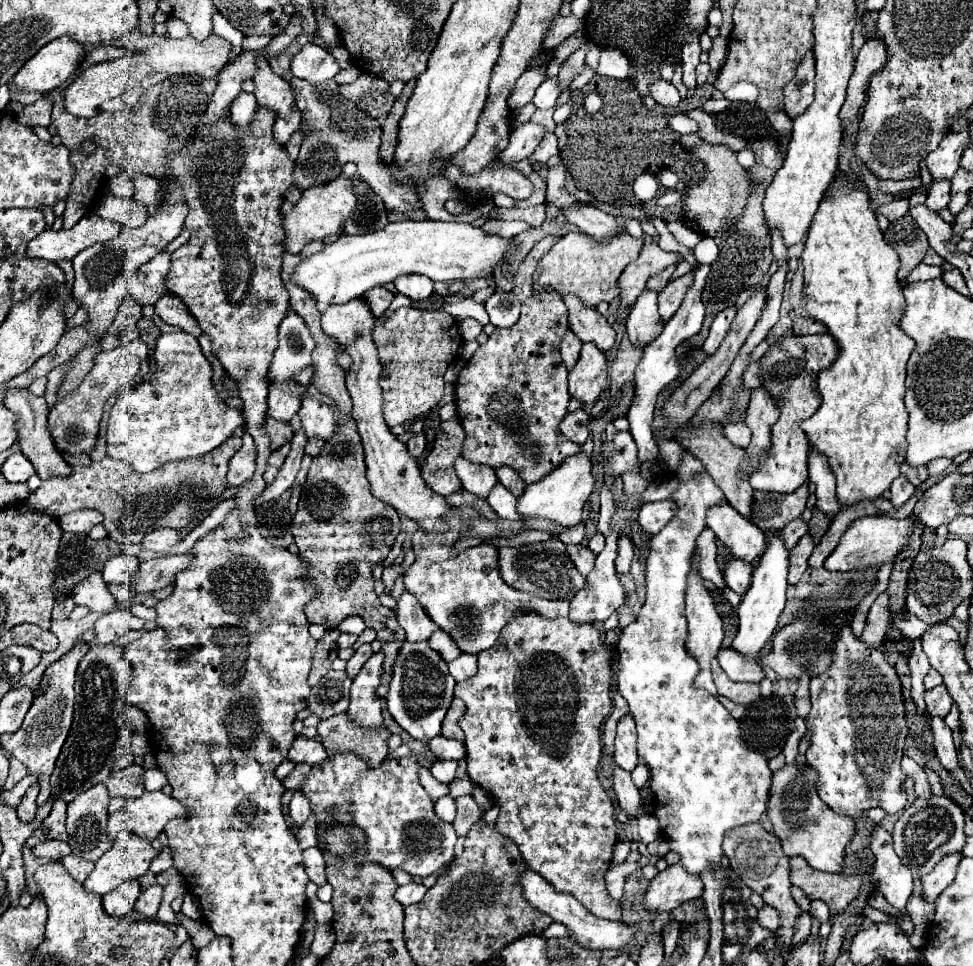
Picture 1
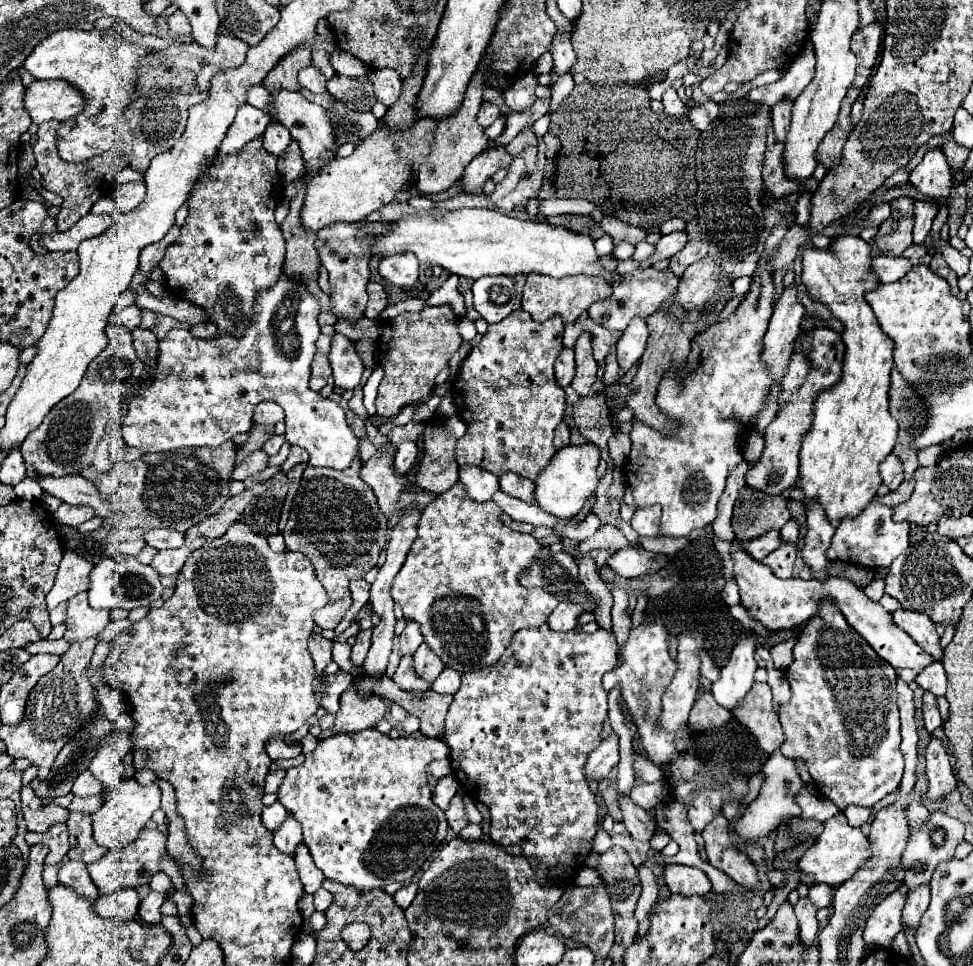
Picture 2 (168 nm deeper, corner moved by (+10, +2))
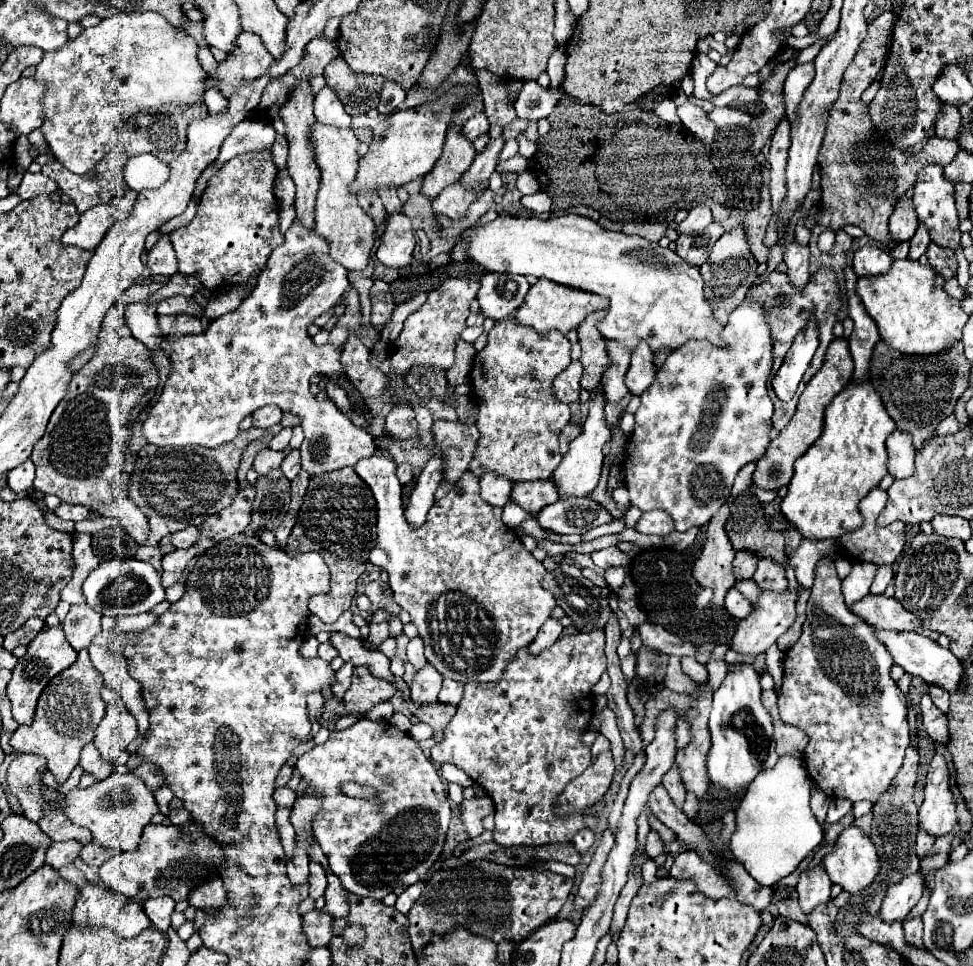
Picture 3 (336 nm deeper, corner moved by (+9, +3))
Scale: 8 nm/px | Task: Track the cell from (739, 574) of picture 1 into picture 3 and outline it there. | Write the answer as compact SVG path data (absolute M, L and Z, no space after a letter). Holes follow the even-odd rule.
M731 587L725 597L725 609L733 619L741 619L747 617L747 613L751 613L751 603L735 587Z

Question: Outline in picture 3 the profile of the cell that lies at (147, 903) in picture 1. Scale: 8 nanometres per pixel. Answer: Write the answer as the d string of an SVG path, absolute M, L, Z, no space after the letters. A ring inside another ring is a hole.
M155 897L143 901L143 911L153 921L153 927L161 933L167 933L171 927L171 913L175 909L175 901L171 897Z

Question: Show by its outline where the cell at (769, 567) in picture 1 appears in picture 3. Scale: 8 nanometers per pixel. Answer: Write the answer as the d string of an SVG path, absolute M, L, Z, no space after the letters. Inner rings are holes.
M743 665L737 671L729 673L721 687L713 695L713 711L709 719L711 747L707 753L707 777L713 785L727 789L729 797L739 797L747 791L751 781L763 771L771 769L779 755L775 753L773 721L767 709L761 703L761 685L759 673L751 665ZM739 711L745 711L747 723L743 729L731 727L731 717Z

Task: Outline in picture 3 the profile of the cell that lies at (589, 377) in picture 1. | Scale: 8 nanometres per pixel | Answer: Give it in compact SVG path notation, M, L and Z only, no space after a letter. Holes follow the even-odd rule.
M607 311L591 313L581 327L577 329L579 343L581 343L581 363L583 363L583 377L581 377L581 387L587 391L595 391L603 371L609 365L607 359L607 349L605 349L605 339L597 331L597 323L601 317L605 317Z

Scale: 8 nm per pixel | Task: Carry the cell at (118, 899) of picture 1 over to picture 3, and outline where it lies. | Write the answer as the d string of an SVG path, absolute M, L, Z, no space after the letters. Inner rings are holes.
M127 901L121 911L117 913L115 921L113 921L113 929L117 931L119 937L123 939L131 939L137 937L143 929L151 927L149 917L143 913L141 905L137 901Z

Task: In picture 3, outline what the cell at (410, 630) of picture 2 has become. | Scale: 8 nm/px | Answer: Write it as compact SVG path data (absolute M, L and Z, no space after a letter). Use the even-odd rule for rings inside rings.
M415 637L415 639L409 641L409 645L407 645L407 661L415 669L423 669L423 665L427 665L427 659L423 655L423 641L421 641L421 637Z

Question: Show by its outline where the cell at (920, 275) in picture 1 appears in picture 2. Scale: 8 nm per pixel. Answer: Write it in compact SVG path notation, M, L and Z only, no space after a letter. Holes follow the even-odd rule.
M878 256L872 260L872 270L880 276L882 284L888 284L888 282L894 282L902 276L908 274L908 270L912 270L912 262L904 256L900 258L888 258L888 256Z

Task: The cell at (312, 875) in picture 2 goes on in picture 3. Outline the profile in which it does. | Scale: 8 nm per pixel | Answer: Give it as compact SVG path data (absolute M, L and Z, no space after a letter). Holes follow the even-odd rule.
M311 861L309 863L309 869L311 869L311 875L309 875L309 897L311 899L319 899L323 897L325 893L325 887L327 887L327 877L325 877L325 871L319 863Z

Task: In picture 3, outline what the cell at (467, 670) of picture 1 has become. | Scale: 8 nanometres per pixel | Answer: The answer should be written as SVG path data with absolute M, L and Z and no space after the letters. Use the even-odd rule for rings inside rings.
M443 679L443 687L439 691L439 703L445 705L459 705L463 695L463 683L453 679Z

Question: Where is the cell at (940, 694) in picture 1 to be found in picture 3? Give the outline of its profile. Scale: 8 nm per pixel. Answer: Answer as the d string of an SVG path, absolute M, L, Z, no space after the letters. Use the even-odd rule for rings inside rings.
M923 695L923 697L921 697L919 709L921 709L921 719L923 719L923 725L925 725L927 735L929 735L935 743L947 745L947 743L949 743L949 727L947 727L947 717L945 717L945 713L939 711L939 709L933 705L933 701L931 701L929 695Z

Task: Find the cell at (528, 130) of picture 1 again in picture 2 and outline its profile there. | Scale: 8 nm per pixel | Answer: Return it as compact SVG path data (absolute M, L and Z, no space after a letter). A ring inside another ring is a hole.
M490 146L482 154L478 154L468 166L462 176L462 186L464 190L472 194L482 194L484 182L498 170L510 168L512 156L506 152L504 146Z

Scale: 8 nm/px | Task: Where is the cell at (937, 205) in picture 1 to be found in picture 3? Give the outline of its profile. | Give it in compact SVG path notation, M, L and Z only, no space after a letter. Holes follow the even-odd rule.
M919 225L917 233L915 233L915 235L913 235L913 239L909 241L909 243L911 243L909 259L919 259L921 255L925 255L929 241L931 241L931 239L929 239L929 231L927 231L923 225Z

